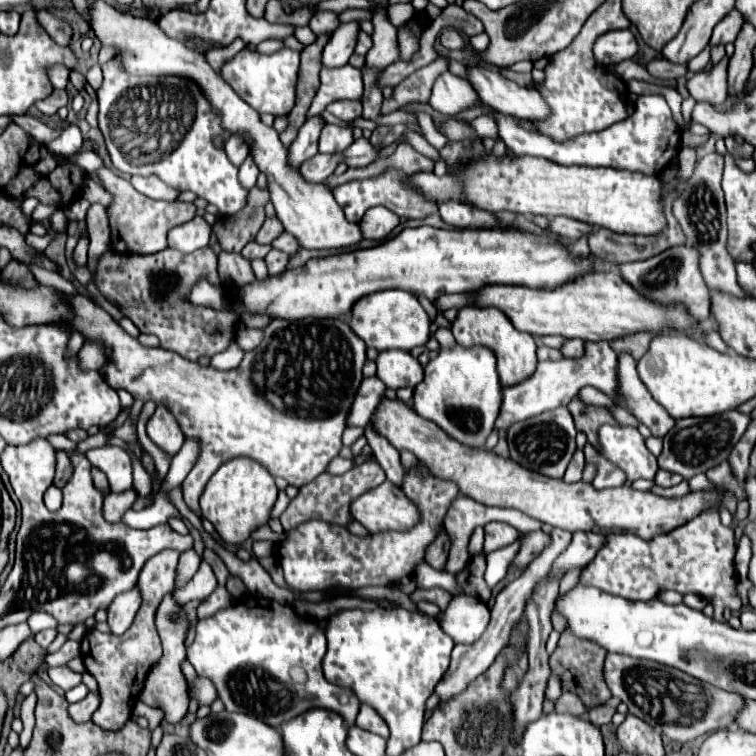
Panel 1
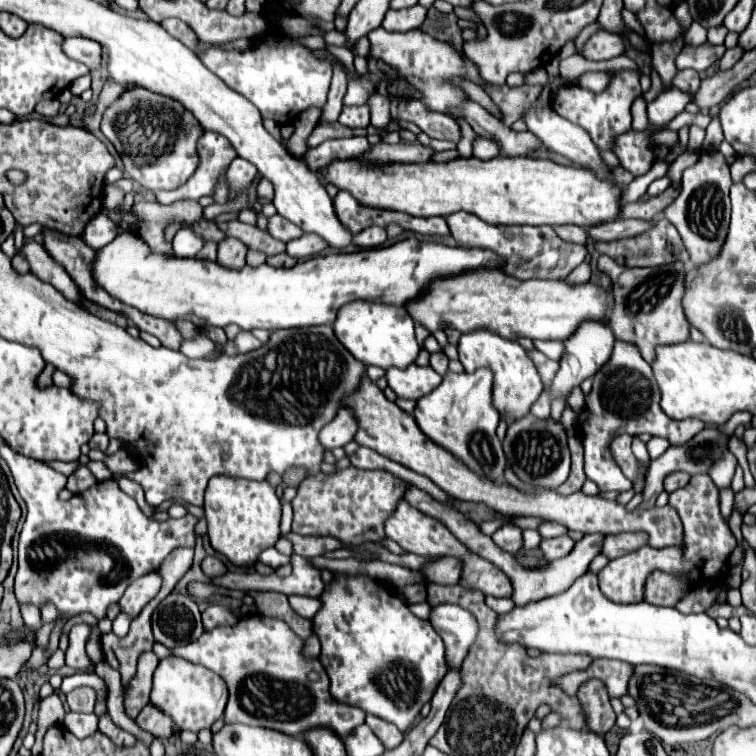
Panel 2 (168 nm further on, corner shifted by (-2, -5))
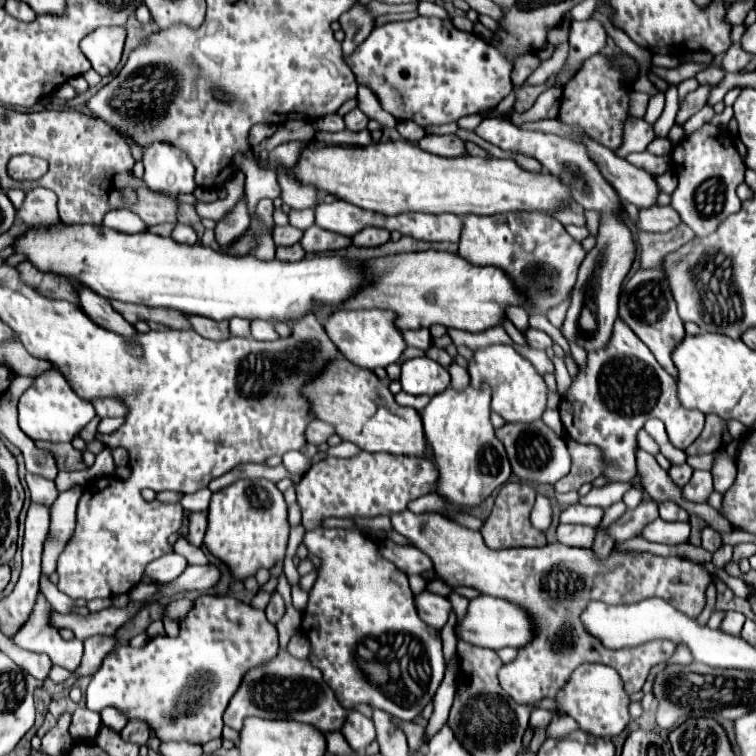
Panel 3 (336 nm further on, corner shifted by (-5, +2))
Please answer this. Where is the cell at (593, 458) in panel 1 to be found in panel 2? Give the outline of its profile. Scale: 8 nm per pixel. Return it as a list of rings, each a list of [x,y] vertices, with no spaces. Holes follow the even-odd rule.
[[[616,341],[614,353],[610,363],[602,367],[600,373],[596,373],[592,393],[586,397],[586,407],[590,411],[590,419],[584,427],[580,427],[582,445],[584,445],[584,469],[586,477],[592,479],[598,489],[604,491],[628,491],[632,487],[632,481],[620,471],[620,467],[614,463],[612,455],[608,455],[608,435],[616,435],[616,431],[624,433],[650,433],[654,437],[664,437],[670,443],[686,443],[696,431],[704,427],[700,419],[684,419],[674,421],[664,415],[660,409],[660,391],[656,387],[650,363],[642,359],[640,353],[636,353],[636,347],[630,347],[626,343]]]

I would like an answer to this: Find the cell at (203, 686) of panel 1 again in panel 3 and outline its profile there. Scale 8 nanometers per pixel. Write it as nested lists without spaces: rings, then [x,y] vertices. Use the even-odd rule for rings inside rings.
[[[203,594],[193,600],[193,608],[187,618],[179,622],[179,634],[175,638],[155,636],[141,648],[121,646],[109,652],[87,688],[87,708],[93,712],[101,712],[103,708],[117,708],[127,716],[127,720],[147,722],[161,742],[205,744],[221,736],[223,712],[233,694],[239,690],[245,672],[273,660],[277,652],[277,628],[265,618],[263,610],[231,596]]]

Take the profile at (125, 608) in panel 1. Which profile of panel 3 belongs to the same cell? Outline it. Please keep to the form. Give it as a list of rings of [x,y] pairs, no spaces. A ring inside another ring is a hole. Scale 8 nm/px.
[[[169,552],[167,556],[161,556],[159,560],[151,562],[147,566],[145,574],[151,576],[153,580],[157,580],[159,584],[163,584],[163,582],[175,580],[185,568],[187,568],[187,560],[177,552]]]

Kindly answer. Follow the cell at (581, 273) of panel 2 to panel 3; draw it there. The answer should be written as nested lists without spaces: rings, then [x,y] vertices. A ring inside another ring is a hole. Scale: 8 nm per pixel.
[[[561,304],[559,308],[553,308],[553,312],[551,312],[551,314],[547,314],[549,322],[551,322],[555,328],[561,328],[561,324],[563,324],[563,320],[565,320],[567,306],[569,306],[569,304]]]

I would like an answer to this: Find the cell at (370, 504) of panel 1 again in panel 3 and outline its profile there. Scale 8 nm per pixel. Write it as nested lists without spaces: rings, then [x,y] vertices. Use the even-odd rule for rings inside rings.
[[[407,510],[407,512],[391,514],[389,518],[391,518],[393,528],[399,534],[407,536],[421,552],[425,552],[433,560],[435,572],[439,574],[439,578],[443,582],[447,582],[449,586],[469,586],[469,588],[479,590],[481,594],[503,598],[507,602],[517,604],[531,616],[531,622],[535,628],[533,640],[529,644],[517,648],[515,660],[509,664],[503,664],[503,668],[499,670],[501,688],[517,704],[525,704],[525,706],[535,706],[543,698],[555,698],[555,692],[569,680],[571,672],[585,662],[599,662],[599,664],[607,664],[607,666],[615,668],[625,682],[625,690],[629,694],[635,694],[643,688],[651,666],[655,666],[659,662],[667,662],[673,656],[671,640],[651,640],[651,642],[645,642],[639,646],[619,648],[619,650],[611,650],[611,648],[603,646],[599,638],[591,636],[585,630],[585,626],[579,618],[589,602],[601,600],[605,604],[635,604],[635,602],[641,602],[643,598],[659,596],[659,598],[667,600],[671,606],[675,606],[679,612],[683,612],[685,616],[697,618],[701,614],[701,610],[705,608],[705,590],[711,584],[711,574],[703,566],[689,562],[685,558],[675,558],[675,556],[663,558],[663,556],[655,556],[649,552],[637,554],[637,552],[613,550],[607,558],[599,560],[591,548],[571,548],[561,542],[553,542],[553,544],[547,544],[541,548],[491,550],[483,544],[483,538],[479,536],[477,530],[469,530],[437,512],[413,514]]]

